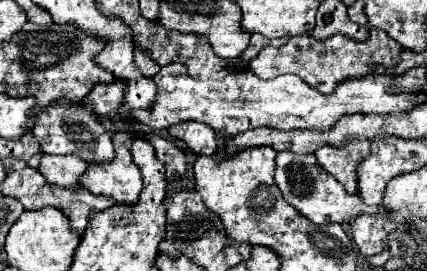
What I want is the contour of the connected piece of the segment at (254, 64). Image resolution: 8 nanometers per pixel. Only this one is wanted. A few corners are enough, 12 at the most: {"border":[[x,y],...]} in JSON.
{"border":[[380,29],[290,37],[250,61],[260,79],[294,73],[320,93],[394,69],[404,47]]}

